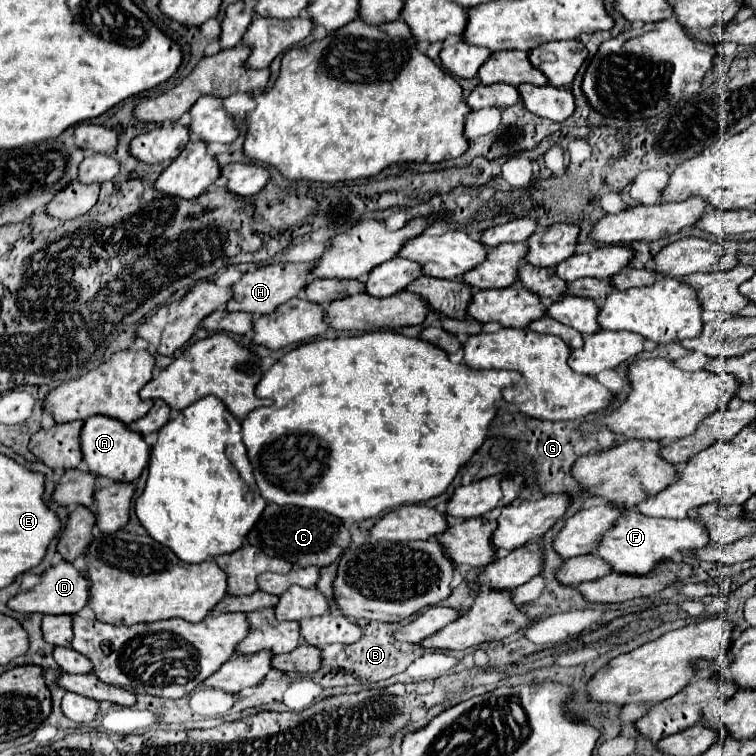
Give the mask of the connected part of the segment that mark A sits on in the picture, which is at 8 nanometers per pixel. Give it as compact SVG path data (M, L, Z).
M101 414L85 420L81 434L81 450L83 450L83 460L89 466L89 472L123 482L137 480L151 456L151 446L145 442L143 434L129 430L129 426L119 422L117 418L101 416Z

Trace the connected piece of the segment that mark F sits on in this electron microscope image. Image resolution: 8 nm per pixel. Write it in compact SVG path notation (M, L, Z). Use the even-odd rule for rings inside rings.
M629 508L627 514L615 522L615 526L605 534L605 538L599 544L597 556L605 558L615 572L621 574L647 574L651 572L659 562L677 558L685 550L699 550L707 546L709 532L707 526L695 518L683 518L683 520L669 520L669 518L649 518L641 514L637 508Z

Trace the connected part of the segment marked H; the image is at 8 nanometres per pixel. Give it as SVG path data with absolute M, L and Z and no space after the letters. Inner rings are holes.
M281 262L281 264L261 266L255 272L247 272L237 284L233 284L233 298L227 304L227 310L243 310L249 314L271 314L281 304L299 296L305 290L311 270L313 270L313 264Z

